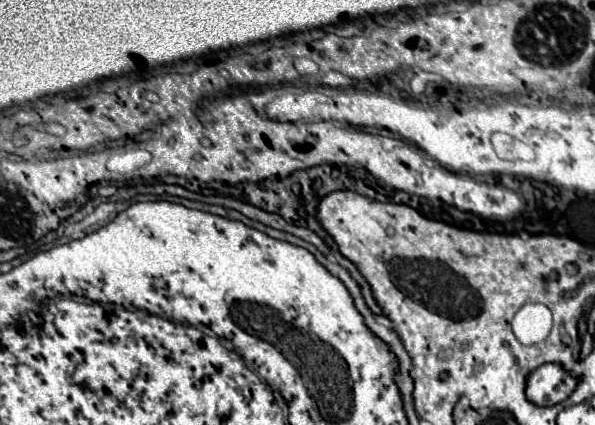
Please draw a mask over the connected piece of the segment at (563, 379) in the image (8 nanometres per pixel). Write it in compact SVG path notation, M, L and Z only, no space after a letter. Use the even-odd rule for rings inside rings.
M547 363L529 375L525 395L535 405L555 405L565 401L577 383L579 379L573 373L565 371L557 363Z

